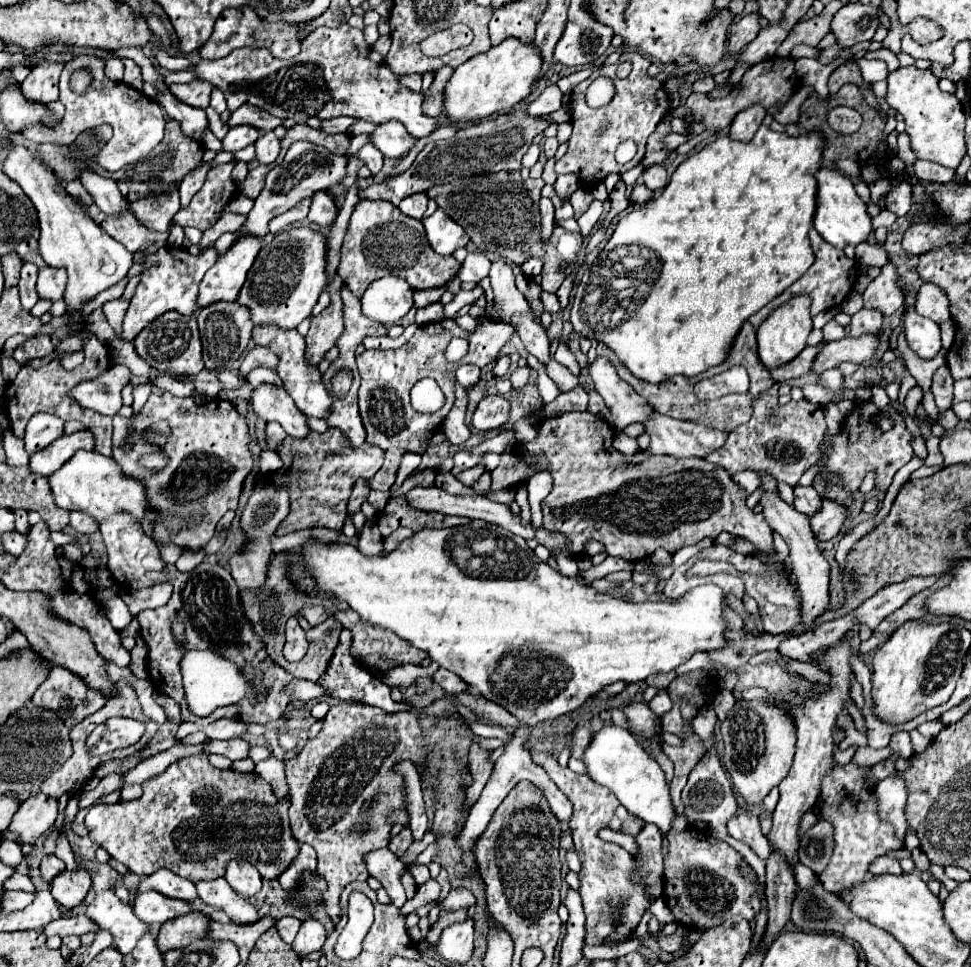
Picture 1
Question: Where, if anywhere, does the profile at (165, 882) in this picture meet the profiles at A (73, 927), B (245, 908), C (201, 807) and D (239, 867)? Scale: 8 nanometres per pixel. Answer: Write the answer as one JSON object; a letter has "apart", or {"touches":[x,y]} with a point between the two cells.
{"A":"apart","B":{"touches":[196,890]},"C":{"touches":[173,872]},"D":"apart"}

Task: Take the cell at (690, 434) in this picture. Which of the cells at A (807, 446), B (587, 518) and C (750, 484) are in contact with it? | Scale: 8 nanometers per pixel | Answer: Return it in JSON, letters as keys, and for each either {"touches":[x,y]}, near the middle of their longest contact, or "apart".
{"A":{"touches":[719,447]},"B":{"touches":[676,456]},"C":"apart"}

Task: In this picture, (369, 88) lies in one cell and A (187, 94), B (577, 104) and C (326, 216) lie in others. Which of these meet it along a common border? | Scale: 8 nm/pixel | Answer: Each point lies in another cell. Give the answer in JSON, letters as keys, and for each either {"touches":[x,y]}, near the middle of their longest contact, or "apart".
{"A":{"touches":[206,81]},"B":"apart","C":"apart"}

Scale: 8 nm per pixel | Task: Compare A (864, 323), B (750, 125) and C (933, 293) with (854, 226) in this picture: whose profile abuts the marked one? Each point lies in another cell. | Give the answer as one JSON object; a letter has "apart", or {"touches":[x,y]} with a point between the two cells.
{"A":"apart","B":"apart","C":"apart"}

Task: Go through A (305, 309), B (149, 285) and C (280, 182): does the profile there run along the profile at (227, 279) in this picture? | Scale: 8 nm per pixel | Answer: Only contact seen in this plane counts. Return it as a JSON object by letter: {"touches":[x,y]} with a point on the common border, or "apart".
{"A":{"touches":[249,271]},"B":{"touches":[201,281]},"C":{"touches":[237,238]}}

